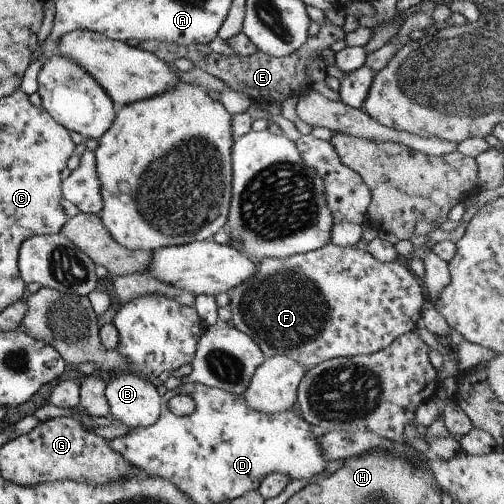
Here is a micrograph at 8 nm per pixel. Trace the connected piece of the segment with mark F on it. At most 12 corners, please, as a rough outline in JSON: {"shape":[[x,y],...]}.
{"shape":[[364,245],[254,261],[227,293],[263,356],[309,368],[420,325]]}

